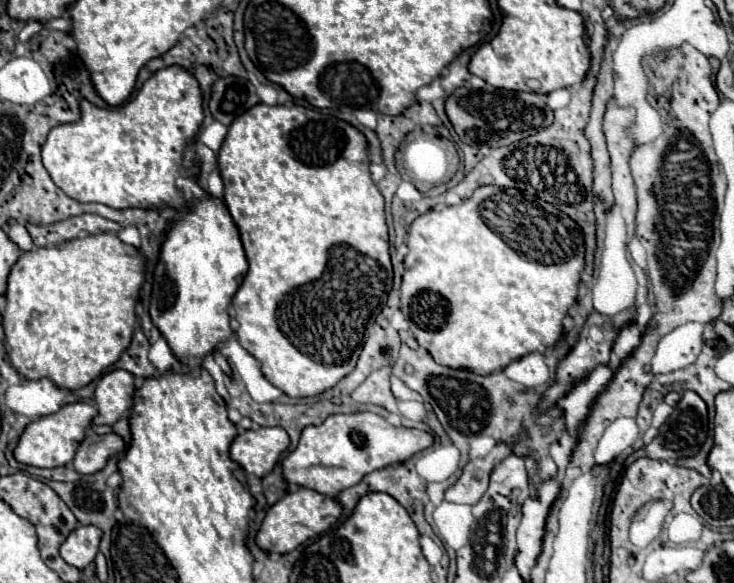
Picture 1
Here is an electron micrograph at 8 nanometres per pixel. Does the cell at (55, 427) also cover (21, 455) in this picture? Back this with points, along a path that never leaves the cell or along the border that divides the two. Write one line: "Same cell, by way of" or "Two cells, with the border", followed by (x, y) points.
Same cell, by way of (53, 425), (39, 428)

